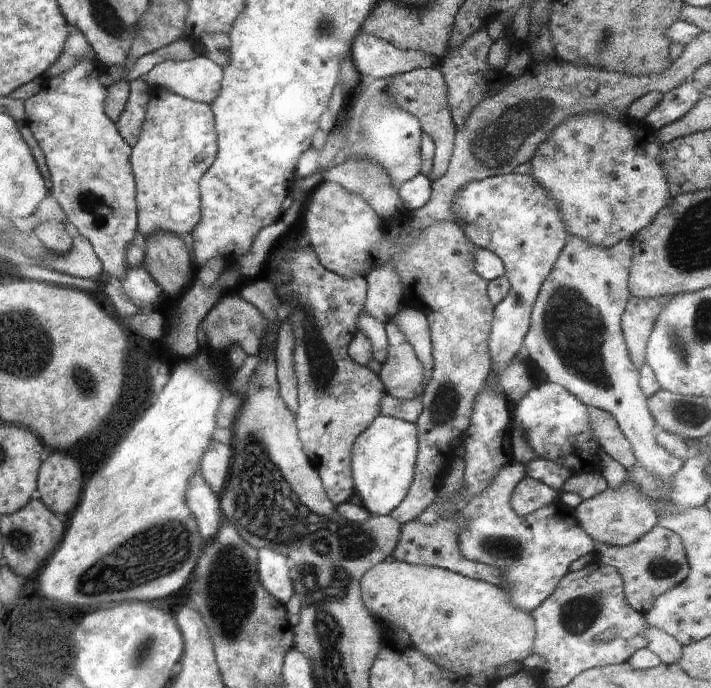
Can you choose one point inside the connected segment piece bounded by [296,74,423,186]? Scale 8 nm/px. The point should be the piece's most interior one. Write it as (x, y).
(372, 130)

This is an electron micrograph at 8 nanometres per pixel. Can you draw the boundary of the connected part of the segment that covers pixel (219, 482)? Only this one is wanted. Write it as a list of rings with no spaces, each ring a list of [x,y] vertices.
[[[212,440],[200,458],[200,472],[208,486],[218,495],[228,480],[232,452],[228,446]]]

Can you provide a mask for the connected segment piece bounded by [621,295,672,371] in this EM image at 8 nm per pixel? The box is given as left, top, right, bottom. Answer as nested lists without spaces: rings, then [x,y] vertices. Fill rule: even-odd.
[[[631,295],[621,316],[621,328],[630,354],[630,360],[636,370],[646,362],[646,345],[654,320],[670,304],[672,297],[642,298]]]

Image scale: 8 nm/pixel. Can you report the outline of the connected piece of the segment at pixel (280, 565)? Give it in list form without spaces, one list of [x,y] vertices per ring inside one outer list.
[[[264,547],[257,549],[257,555],[260,584],[263,584],[276,600],[287,603],[295,593],[289,575],[290,559],[280,552]]]

